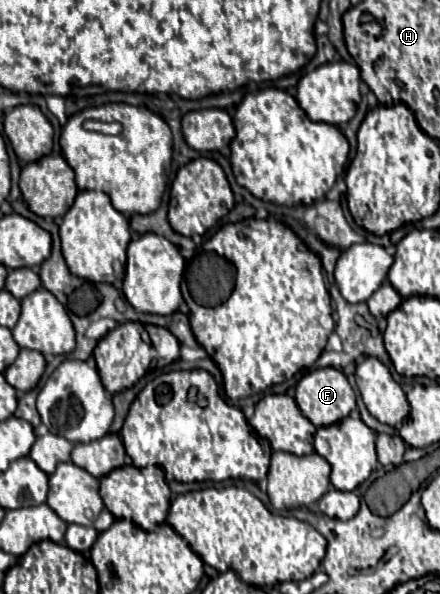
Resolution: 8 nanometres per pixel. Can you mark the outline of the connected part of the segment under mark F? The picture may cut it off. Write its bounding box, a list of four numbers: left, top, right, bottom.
[296,367,356,427]

